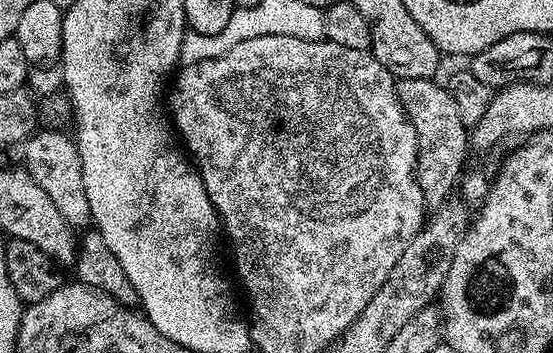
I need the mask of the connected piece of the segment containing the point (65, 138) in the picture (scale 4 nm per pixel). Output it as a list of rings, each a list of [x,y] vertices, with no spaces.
[[[42,130],[34,131],[28,140],[24,141],[25,160],[23,167],[29,171],[31,178],[43,186],[47,198],[67,218],[67,222],[74,230],[81,230],[92,221],[91,202],[87,200],[87,190],[83,184],[83,162],[79,158],[76,139],[69,136],[65,130]]]

